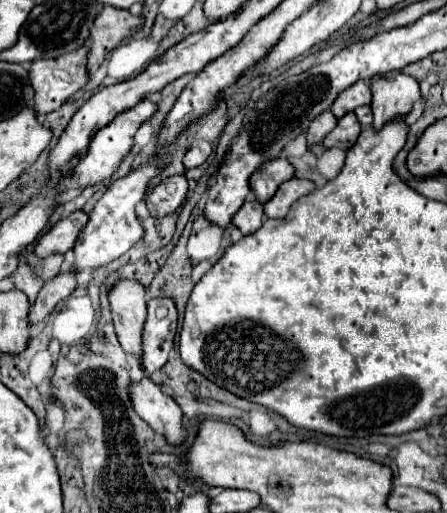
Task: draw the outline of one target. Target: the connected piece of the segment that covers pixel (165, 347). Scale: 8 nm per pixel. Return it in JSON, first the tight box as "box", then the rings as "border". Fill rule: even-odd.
{"box":[140,299,176,377],"border":[[[152,299],[148,301],[148,319],[144,323],[142,333],[142,355],[140,365],[146,377],[158,371],[166,361],[170,351],[174,349],[176,335],[176,307],[172,299]],[[166,307],[166,317],[158,319],[156,309]]]}

